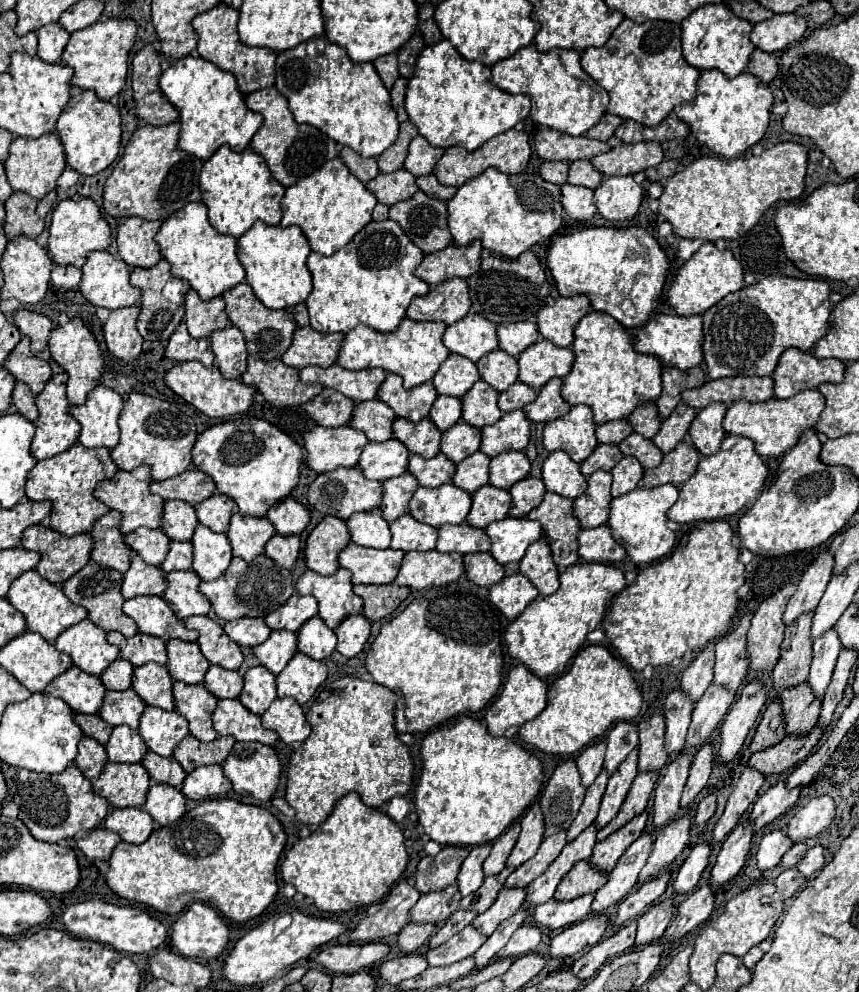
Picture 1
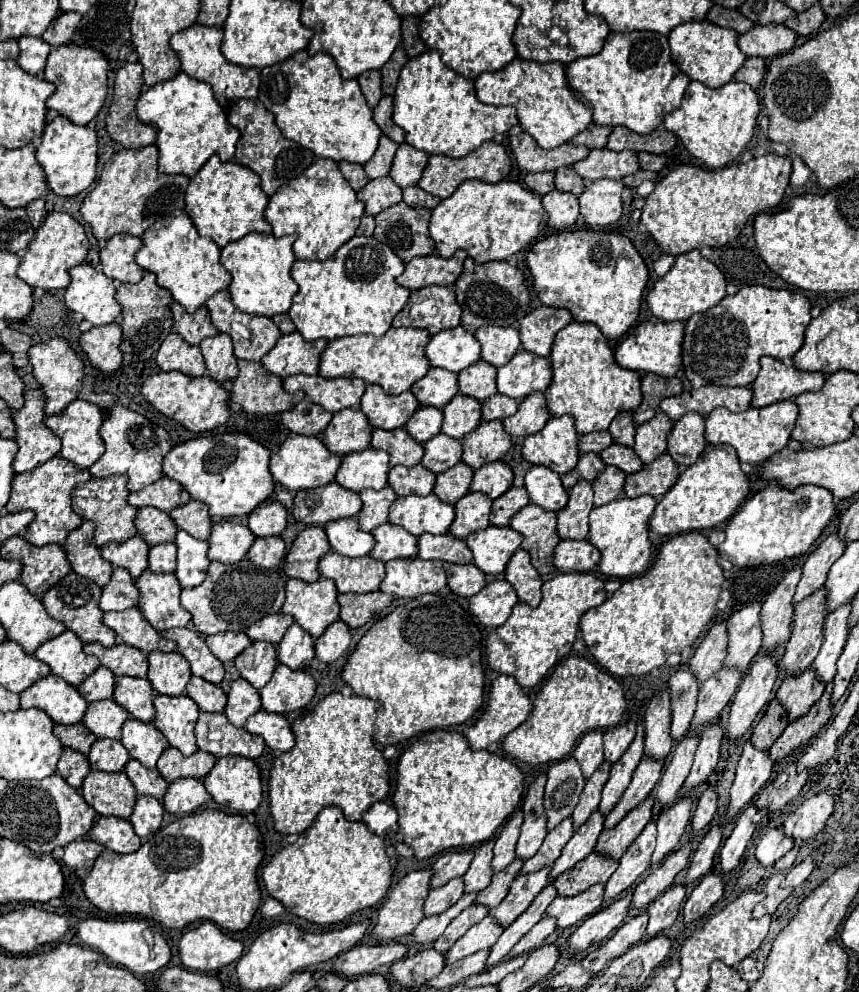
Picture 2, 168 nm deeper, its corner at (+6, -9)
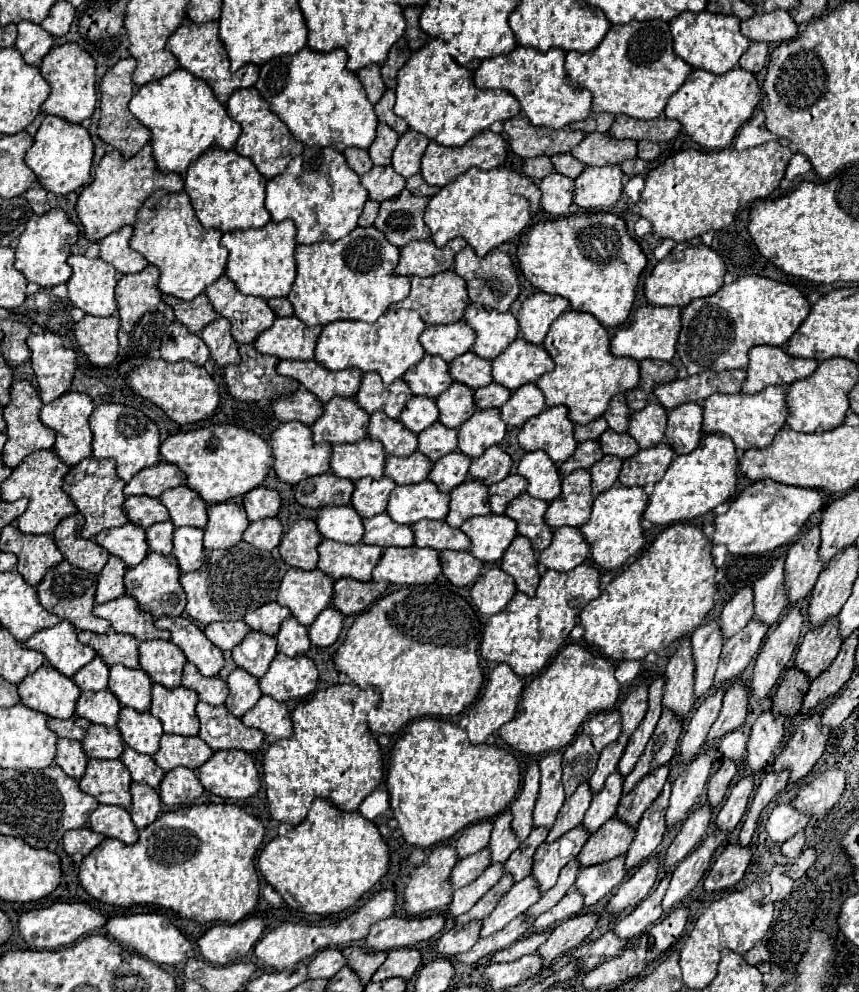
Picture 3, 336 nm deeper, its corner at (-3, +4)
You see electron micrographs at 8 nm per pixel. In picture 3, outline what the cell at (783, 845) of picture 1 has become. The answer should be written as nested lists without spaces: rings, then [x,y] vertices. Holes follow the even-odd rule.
[[[778,804],[768,816],[766,830],[774,842],[786,842],[796,832],[804,830],[808,820],[810,816],[804,812],[798,812],[792,804]]]

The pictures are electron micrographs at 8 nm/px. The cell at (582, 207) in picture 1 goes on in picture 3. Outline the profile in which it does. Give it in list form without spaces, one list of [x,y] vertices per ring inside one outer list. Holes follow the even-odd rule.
[[[552,172],[540,180],[540,184],[538,184],[538,188],[542,192],[540,204],[548,214],[554,214],[554,216],[568,214],[568,208],[574,200],[574,192],[572,192],[574,184],[572,182],[574,182],[572,178],[566,178],[558,172]]]

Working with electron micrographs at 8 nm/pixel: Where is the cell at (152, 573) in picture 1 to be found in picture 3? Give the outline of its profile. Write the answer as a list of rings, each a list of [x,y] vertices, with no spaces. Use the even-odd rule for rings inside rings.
[[[108,556],[106,566],[96,576],[98,580],[96,594],[94,594],[96,604],[114,600],[124,594],[124,572],[126,572],[126,566],[122,564],[122,560],[118,560],[116,556]]]

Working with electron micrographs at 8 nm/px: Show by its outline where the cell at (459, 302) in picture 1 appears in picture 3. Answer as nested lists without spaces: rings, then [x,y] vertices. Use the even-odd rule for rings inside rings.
[[[446,270],[446,272],[438,272],[434,276],[428,276],[428,278],[412,276],[410,278],[410,294],[402,302],[392,304],[390,308],[392,310],[400,310],[400,308],[416,310],[416,312],[420,312],[422,320],[430,318],[430,320],[424,320],[426,324],[452,324],[452,322],[462,320],[466,302],[468,302],[466,282],[460,276],[456,276],[452,270]]]

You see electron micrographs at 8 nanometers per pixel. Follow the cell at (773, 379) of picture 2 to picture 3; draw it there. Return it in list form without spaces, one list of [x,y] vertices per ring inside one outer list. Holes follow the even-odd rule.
[[[756,346],[748,354],[746,380],[742,384],[744,394],[756,394],[766,386],[788,386],[798,378],[808,378],[816,370],[818,362],[810,358],[792,358],[776,346]]]

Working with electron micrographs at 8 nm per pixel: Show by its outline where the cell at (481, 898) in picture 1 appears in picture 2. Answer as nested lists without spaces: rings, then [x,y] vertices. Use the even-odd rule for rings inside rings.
[[[513,861],[511,865],[507,865],[501,873],[495,873],[493,875],[493,879],[491,879],[491,885],[489,887],[485,887],[479,895],[477,895],[477,899],[475,899],[475,903],[477,905],[485,905],[485,907],[497,907],[503,899],[505,899],[505,895],[507,895],[507,891],[509,891],[509,885],[511,885],[511,881],[517,877],[517,873],[519,873],[519,869],[521,869],[521,865],[523,865],[523,861]]]

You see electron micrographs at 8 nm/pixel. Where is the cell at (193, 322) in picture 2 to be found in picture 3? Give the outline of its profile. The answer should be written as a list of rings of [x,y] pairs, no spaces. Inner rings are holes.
[[[206,294],[196,296],[194,300],[186,302],[186,300],[178,300],[174,296],[162,296],[162,300],[174,310],[174,316],[180,324],[184,324],[188,328],[188,332],[198,334],[206,324],[210,324],[218,314],[214,312],[212,304],[208,302]]]

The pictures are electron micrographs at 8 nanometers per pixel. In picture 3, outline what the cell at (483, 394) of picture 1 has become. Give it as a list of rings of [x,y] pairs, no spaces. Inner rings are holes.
[[[454,382],[446,392],[436,398],[436,406],[440,412],[438,422],[442,422],[446,428],[458,428],[476,412],[472,396],[474,392],[470,388]]]

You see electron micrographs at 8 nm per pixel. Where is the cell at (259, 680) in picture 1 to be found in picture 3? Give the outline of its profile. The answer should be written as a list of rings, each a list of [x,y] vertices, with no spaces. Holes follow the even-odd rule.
[[[236,668],[228,678],[228,698],[224,702],[224,706],[236,716],[240,718],[242,714],[246,714],[262,696],[260,688],[258,688],[258,680],[254,676],[250,676],[246,670]]]

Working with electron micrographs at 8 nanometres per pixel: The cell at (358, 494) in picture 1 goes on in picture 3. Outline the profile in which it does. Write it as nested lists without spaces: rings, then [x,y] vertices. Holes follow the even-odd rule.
[[[318,474],[302,480],[296,486],[296,502],[306,508],[322,508],[328,504],[350,504],[354,482],[342,480],[332,474]]]

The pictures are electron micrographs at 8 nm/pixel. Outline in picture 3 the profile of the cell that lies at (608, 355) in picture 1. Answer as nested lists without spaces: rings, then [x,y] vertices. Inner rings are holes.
[[[566,310],[548,330],[542,344],[554,360],[554,370],[542,374],[536,386],[546,398],[546,406],[564,404],[574,424],[586,424],[602,416],[610,396],[626,392],[638,384],[638,362],[610,354],[610,336],[606,328],[590,314]]]

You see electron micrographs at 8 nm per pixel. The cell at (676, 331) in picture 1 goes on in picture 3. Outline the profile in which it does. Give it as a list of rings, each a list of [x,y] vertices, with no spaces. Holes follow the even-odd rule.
[[[640,306],[634,312],[634,320],[626,328],[618,328],[616,334],[610,340],[610,352],[614,356],[628,356],[634,360],[646,360],[646,358],[656,358],[656,360],[666,360],[670,362],[674,352],[676,352],[676,338],[678,338],[678,328],[680,328],[680,308],[678,306]]]

